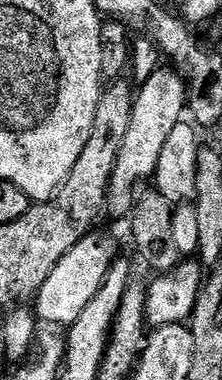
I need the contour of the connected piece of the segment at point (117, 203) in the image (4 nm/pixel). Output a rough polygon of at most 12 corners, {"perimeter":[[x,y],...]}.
{"perimeter":[[176,69],[140,83],[108,213],[128,215],[156,175],[189,87]]}

